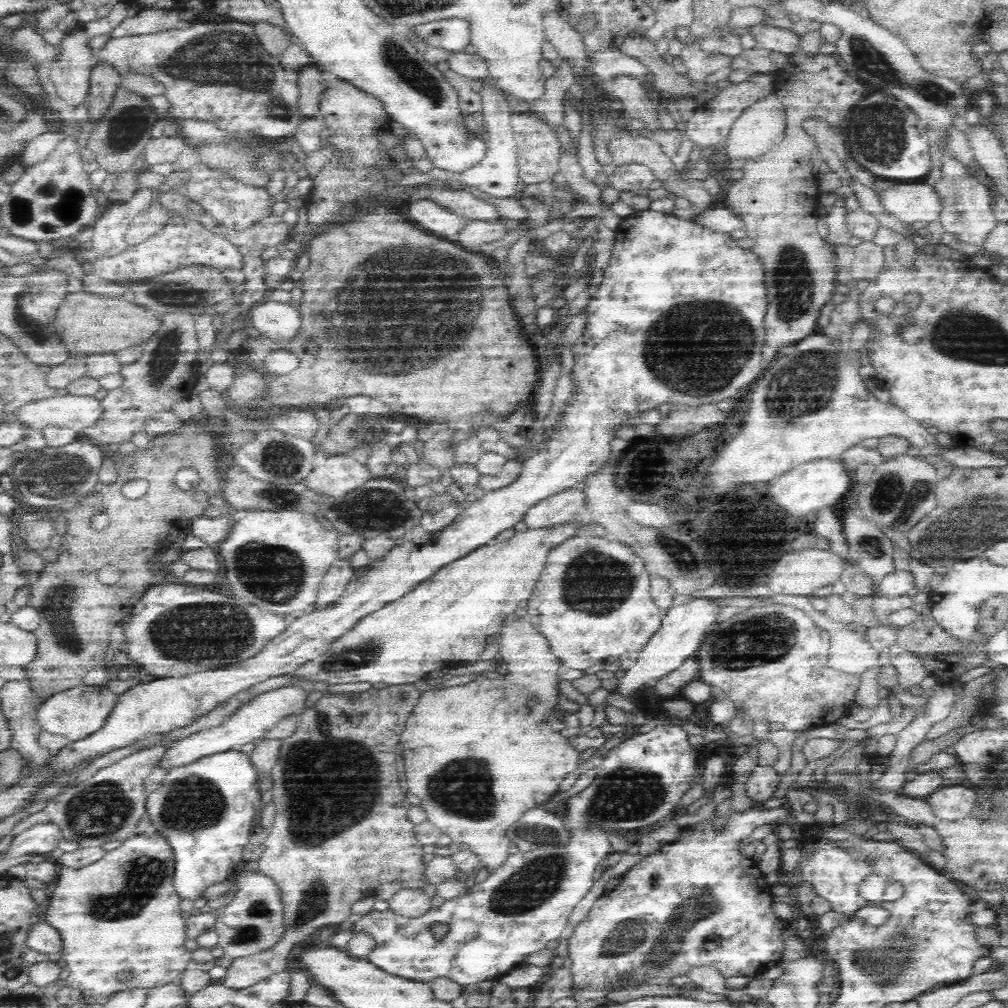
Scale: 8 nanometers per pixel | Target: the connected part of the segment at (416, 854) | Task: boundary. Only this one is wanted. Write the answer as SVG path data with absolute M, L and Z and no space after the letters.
M413 684L396 685L394 687L386 687L374 689L373 687L365 692L340 694L329 693L324 695L312 707L303 709L299 715L298 726L296 732L286 738L282 742L278 760L271 768L271 775L273 780L273 796L276 815L273 820L274 826L268 827L270 833L268 834L264 844L266 848L257 860L257 870L260 870L264 876L267 876L276 885L277 892L279 893L279 901L281 906L281 933L277 941L270 945L268 948L260 949L258 952L248 953L244 956L234 957L230 966L226 968L226 974L223 978L218 980L227 988L233 990L242 990L252 985L258 984L261 980L282 972L288 968L288 958L290 952L298 946L298 944L306 943L310 934L314 934L314 930L322 928L322 926L330 926L330 924L347 924L348 916L351 914L351 906L357 900L366 897L372 897L373 891L380 884L392 881L404 881L404 887L420 887L426 885L423 880L423 868L426 863L422 861L422 847L420 843L414 838L412 832L412 822L406 820L406 812L410 808L406 796L400 790L400 776L398 776L398 766L394 762L394 750L399 743L399 736L405 725L405 720L408 718L410 712L414 708L420 691Z

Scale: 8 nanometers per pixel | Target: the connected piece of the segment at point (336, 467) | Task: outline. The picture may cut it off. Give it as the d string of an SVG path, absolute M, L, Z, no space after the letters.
M346 453L327 456L324 464L312 469L305 480L306 485L320 493L337 497L344 497L351 490L360 488L373 478L367 464L352 456Z

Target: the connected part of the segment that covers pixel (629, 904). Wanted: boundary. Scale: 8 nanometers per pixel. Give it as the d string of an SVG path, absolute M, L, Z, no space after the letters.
M764 807L764 810L758 809L756 812L752 812L752 814L748 814L748 811L749 809L738 813L732 812L730 822L728 822L728 826L722 832L713 832L709 828L709 822L692 826L692 834L688 838L678 840L678 842L672 841L662 846L658 852L652 852L650 855L645 856L622 876L622 880L613 889L608 890L606 894L602 894L595 901L585 919L576 926L572 936L568 939L569 958L572 960L570 968L572 971L572 994L570 994L570 1000L574 1000L577 1005L586 1005L586 1002L600 1002L608 994L624 990L626 986L632 986L632 984L642 984L642 982L666 984L666 982L672 982L676 976L680 980L687 980L690 972L693 972L694 968L700 967L715 968L724 978L740 976L756 976L759 978L765 976L768 970L777 964L783 953L782 933L786 925L771 909L773 904L770 892L772 882L759 871L759 868L753 863L752 859L740 854L739 849L742 845L740 840L750 836L751 832L758 828L758 824L762 824L762 826L767 823L790 824L796 823L797 819L792 809L784 807Z

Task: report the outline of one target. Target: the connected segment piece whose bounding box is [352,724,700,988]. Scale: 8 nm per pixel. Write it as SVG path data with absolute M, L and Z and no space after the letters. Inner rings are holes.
M670 724L670 726L656 726L656 728L652 729L650 732L635 734L632 738L616 744L613 749L609 750L602 762L595 766L597 774L592 783L577 795L570 797L565 802L564 810L560 810L561 828L563 828L564 834L567 836L567 839L562 846L546 846L528 852L518 851L514 854L509 854L492 872L490 872L490 875L486 880L468 886L468 888L464 889L460 894L445 900L441 906L431 906L420 916L408 918L396 914L396 912L390 909L385 910L384 912L376 912L372 910L368 914L365 914L354 923L352 932L366 932L374 937L376 948L374 948L374 951L370 954L368 961L381 971L387 972L389 975L401 976L411 981L425 982L429 982L433 978L446 977L458 981L464 988L467 984L474 984L475 982L480 982L482 980L497 981L502 975L508 974L511 970L514 970L517 967L520 967L521 964L525 963L530 954L546 949L546 944L548 944L550 940L556 940L560 937L560 933L564 929L564 926L566 926L568 916L572 914L574 906L576 906L576 904L586 896L586 893L590 892L590 888L595 885L597 876L602 870L602 862L610 856L610 852L613 852L612 838L614 838L620 830L634 830L634 828L644 828L644 826L650 826L650 824L658 824L659 826L662 819L669 818L674 814L675 805L680 802L684 791L689 787L687 784L689 783L695 768L699 765L700 754L688 745L687 737L688 735L682 727L676 726L676 724ZM434 924L444 924L444 926L446 926L446 934L444 934L442 938L436 938L436 934L432 932L432 926L434 926Z

